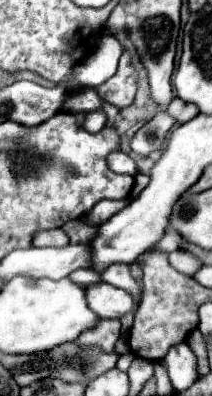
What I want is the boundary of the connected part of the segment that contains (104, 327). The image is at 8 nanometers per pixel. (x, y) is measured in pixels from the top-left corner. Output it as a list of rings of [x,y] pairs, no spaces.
[[[100,319],[94,327],[86,329],[78,341],[82,345],[100,345],[104,351],[114,351],[114,343],[120,337],[120,321],[118,319]]]

